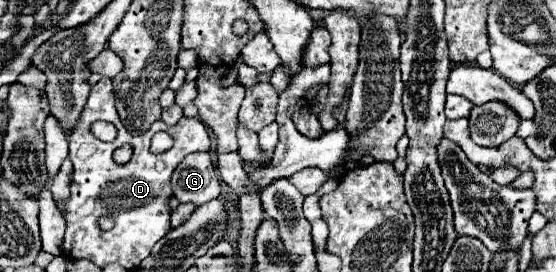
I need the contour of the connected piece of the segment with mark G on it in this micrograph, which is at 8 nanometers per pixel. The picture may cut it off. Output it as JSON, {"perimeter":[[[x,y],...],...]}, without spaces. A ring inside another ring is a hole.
{"perimeter":[[[210,152],[188,154],[172,174],[172,194],[180,204],[206,204],[222,194]]]}

